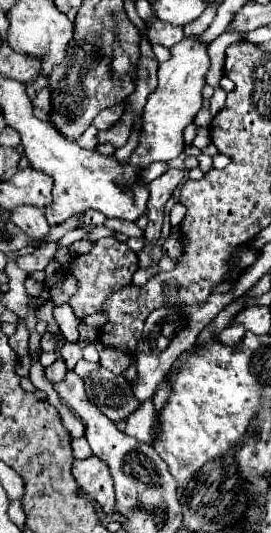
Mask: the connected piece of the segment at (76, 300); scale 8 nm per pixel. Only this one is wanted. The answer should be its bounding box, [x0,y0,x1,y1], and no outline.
[69,236,137,318]

